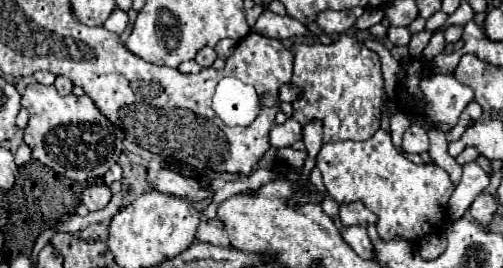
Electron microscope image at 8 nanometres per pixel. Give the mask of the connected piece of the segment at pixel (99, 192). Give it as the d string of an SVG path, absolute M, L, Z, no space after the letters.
M94 185L94 187L86 187L86 191L82 193L82 203L90 209L90 211L98 211L104 209L112 199L112 191L108 185Z

